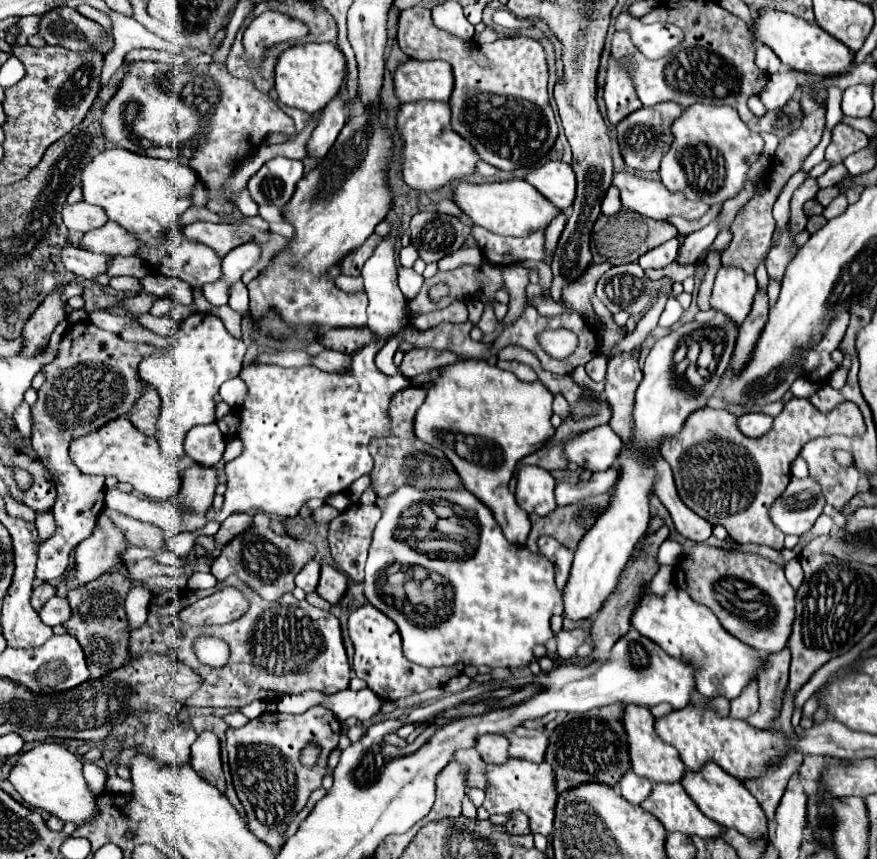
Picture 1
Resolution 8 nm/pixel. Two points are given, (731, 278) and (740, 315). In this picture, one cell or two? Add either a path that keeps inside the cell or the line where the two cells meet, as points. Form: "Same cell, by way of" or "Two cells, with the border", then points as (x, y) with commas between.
Same cell, by way of (739, 314)

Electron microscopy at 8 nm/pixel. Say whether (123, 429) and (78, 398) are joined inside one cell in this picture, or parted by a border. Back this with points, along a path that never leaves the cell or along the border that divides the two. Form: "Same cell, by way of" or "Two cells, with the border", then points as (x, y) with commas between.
Two cells, with the border (73, 461), (69, 454), (69, 448), (72, 441), (76, 440), (76, 437), (86, 436), (88, 433), (96, 432), (100, 427), (117, 418), (126, 417)

